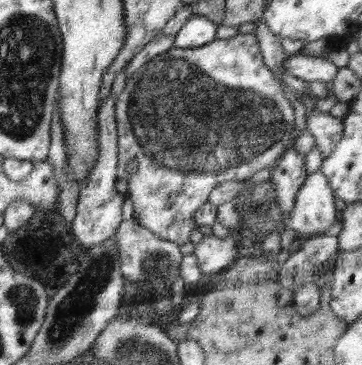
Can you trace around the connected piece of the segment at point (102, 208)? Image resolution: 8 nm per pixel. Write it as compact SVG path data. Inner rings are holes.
M125 70L117 75L116 81L112 84L112 92L106 98L106 102L100 106L98 111L98 159L86 177L84 185L81 185L79 192L76 216L71 226L72 234L83 245L98 246L106 242L106 238L114 235L120 226L122 219L122 206L125 199L124 194L119 193L115 184L118 178L118 145L117 145L117 126L115 118L116 97L125 87Z

